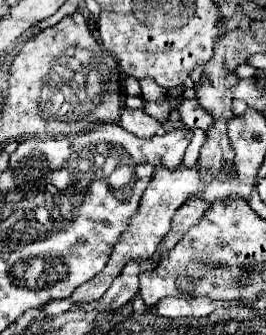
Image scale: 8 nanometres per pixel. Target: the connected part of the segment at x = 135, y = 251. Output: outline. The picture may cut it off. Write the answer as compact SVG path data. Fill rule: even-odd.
M183 165L175 171L167 171L165 167L157 167L157 173L155 177L151 179L149 187L145 189L143 193L143 199L141 199L141 205L139 205L139 211L137 215L131 219L129 223L129 229L127 233L123 233L123 237L119 239L119 243L115 245L105 269L101 273L97 273L91 281L79 285L71 297L67 299L57 299L57 301L49 301L41 311L45 315L59 315L59 313L67 313L67 311L73 311L77 309L79 305L87 305L87 303L93 303L97 299L101 299L101 295L109 289L111 281L121 273L123 265L129 261L129 259L147 259L155 253L159 241L171 231L171 219L175 215L175 211L187 201L187 197L197 191L197 187L201 185L201 179L199 179L199 173L197 173L197 167L195 169L185 169Z

